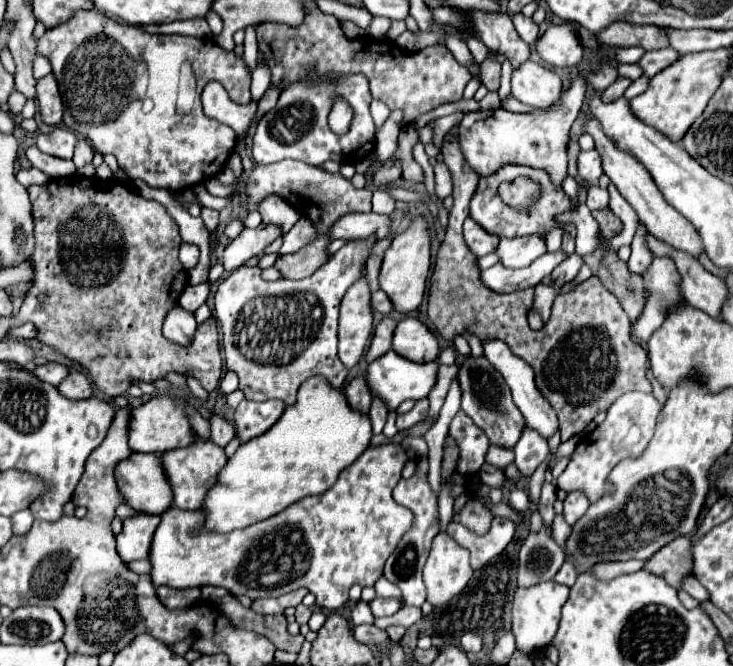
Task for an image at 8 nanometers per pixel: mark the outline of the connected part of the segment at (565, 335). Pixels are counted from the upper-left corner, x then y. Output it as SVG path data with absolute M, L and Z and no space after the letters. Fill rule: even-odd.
M458 128L444 138L442 156L452 174L454 206L450 210L446 238L438 250L430 280L428 318L448 346L452 346L454 338L464 332L470 332L482 342L484 338L502 338L502 342L506 342L516 356L524 358L524 362L534 368L536 388L558 414L562 442L584 432L594 416L602 410L608 410L608 406L612 406L620 394L632 390L652 392L652 384L646 378L648 354L642 346L630 340L632 324L628 314L624 314L620 302L602 286L596 276L588 278L572 292L558 296L550 322L538 332L534 332L526 322L534 288L496 294L480 282L478 258L470 254L462 236L462 224L468 216L468 202L476 192L476 182L480 176L468 168L460 154Z

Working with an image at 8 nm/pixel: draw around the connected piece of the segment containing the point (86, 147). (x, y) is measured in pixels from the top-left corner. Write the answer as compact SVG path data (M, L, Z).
M78 138L72 162L74 162L78 168L82 168L84 164L92 162L92 154L94 154L94 150L92 150L92 144L90 144L86 138Z

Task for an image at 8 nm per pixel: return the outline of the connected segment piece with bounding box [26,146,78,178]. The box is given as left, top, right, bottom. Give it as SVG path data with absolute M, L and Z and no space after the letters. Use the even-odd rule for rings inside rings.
M30 146L26 150L26 156L28 156L28 160L32 162L34 168L42 170L50 178L66 178L66 176L72 176L72 174L78 172L76 166L70 160L62 160L62 158L44 154L44 152L38 150L38 146Z

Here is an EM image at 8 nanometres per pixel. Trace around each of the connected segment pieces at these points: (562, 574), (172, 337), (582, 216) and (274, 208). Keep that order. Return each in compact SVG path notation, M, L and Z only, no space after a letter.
M566 560L566 562L562 564L562 568L558 570L558 574L556 574L554 580L560 582L560 584L566 584L566 586L574 586L576 578L578 578L578 572L576 572L574 564L572 564L570 560Z
M176 306L168 312L166 320L164 320L164 328L162 334L166 340L176 342L178 346L190 346L192 344L192 336L196 332L196 320L190 312L186 312L184 308Z
M580 204L578 210L564 212L556 217L556 221L567 223L576 222L578 226L578 236L576 236L576 254L584 256L592 252L592 248L598 248L598 226L596 220L592 218L592 212L588 210L586 204Z
M270 196L260 204L260 216L264 220L264 224L274 224L280 226L282 234L286 234L296 220L300 220L300 212L296 208L292 208L292 204L284 202L282 198Z

